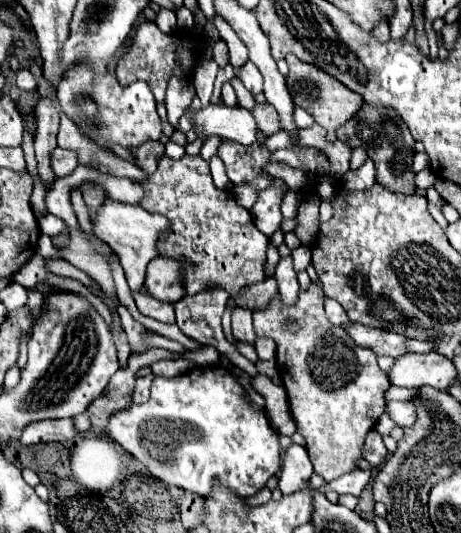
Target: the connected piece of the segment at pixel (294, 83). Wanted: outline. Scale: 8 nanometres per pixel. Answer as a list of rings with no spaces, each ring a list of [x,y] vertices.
[[[285,56],[285,60],[289,64],[289,74],[285,82],[295,106],[301,106],[303,110],[307,110],[315,118],[315,122],[327,130],[331,138],[331,134],[335,134],[335,130],[341,124],[345,124],[355,116],[355,112],[361,108],[363,98],[351,92],[347,86],[339,84],[339,80],[335,80],[333,76],[327,76],[327,72],[321,72],[319,68],[315,68],[313,64],[303,64],[297,56]]]

